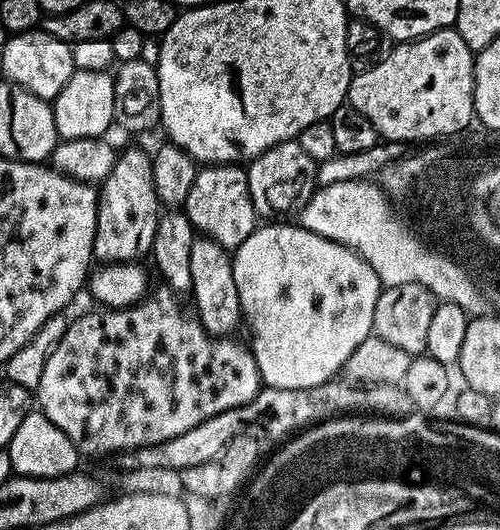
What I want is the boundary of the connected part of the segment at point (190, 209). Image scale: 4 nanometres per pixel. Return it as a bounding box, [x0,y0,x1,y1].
[183,164,259,251]

